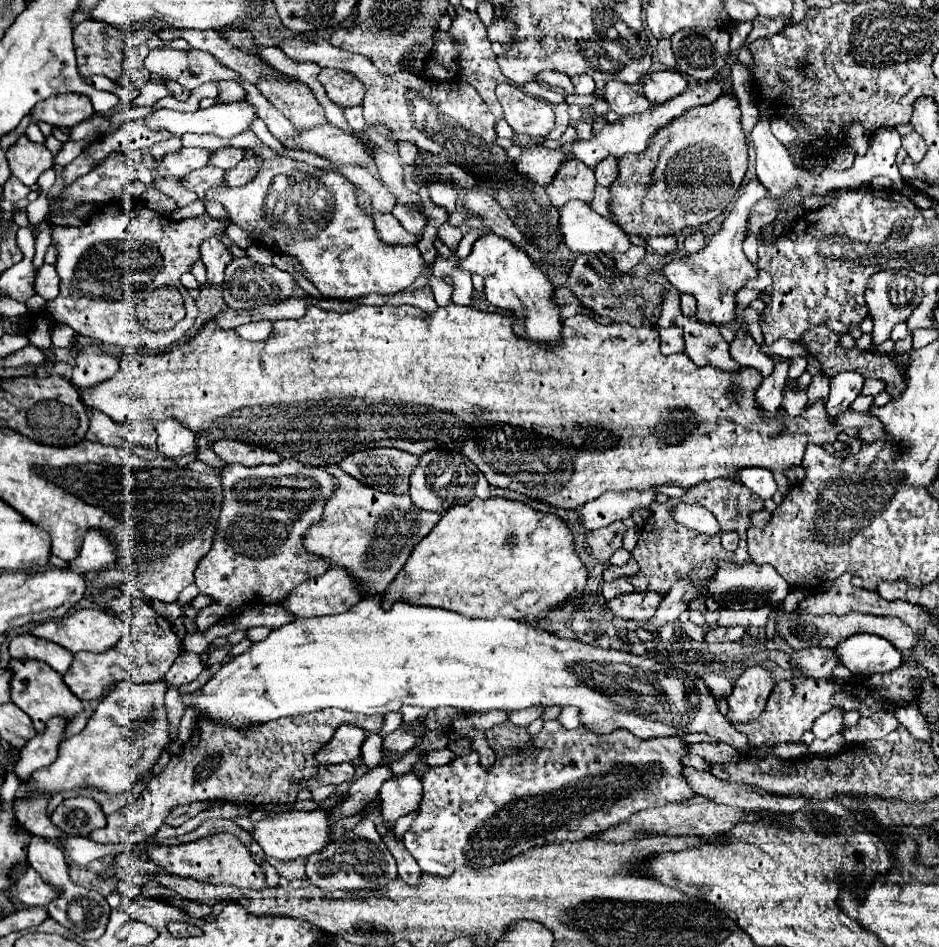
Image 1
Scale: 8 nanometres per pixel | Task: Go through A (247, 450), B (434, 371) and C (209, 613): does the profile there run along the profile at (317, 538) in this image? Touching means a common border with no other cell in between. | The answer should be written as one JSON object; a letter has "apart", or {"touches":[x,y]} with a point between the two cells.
{"A":"apart","B":{"touches":[330,463]},"C":{"touches":[320,519]}}

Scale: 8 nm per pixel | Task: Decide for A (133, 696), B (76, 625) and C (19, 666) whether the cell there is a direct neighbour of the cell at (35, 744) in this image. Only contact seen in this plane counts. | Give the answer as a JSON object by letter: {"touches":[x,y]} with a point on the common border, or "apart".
{"A":{"touches":[46,765]},"B":"apart","C":{"touches":[49,719]}}

